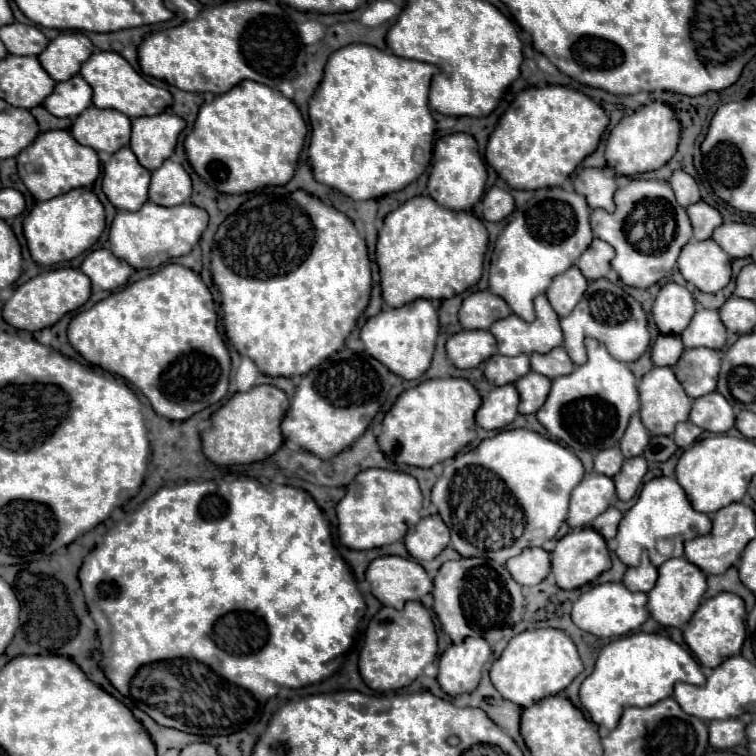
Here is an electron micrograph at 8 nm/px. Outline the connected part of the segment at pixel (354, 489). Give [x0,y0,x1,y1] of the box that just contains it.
[337,469,421,549]

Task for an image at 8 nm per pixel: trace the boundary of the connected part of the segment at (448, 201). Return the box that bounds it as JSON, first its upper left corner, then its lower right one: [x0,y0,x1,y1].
[427,133,487,211]

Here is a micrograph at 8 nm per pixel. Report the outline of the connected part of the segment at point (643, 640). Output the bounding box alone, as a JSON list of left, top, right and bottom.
[579,633,705,731]

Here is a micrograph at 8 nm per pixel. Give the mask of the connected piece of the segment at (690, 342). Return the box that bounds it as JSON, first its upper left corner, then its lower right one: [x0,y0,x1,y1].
[681,309,725,349]

